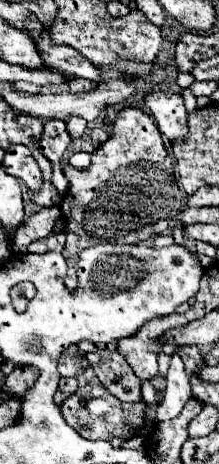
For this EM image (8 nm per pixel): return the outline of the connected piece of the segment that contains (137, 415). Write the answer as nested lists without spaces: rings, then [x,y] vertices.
[[[71,346],[61,354],[59,372],[61,372],[61,376],[73,376],[79,382],[77,392],[71,394],[61,404],[61,414],[63,414],[65,422],[71,428],[75,428],[83,438],[87,438],[87,440],[107,440],[117,448],[117,446],[121,446],[123,440],[133,438],[141,432],[141,424],[143,424],[145,410],[147,410],[145,400],[141,400],[141,402],[121,402],[113,394],[109,394],[109,390],[95,376],[93,368],[89,366],[89,362],[87,362],[85,354],[79,350],[79,346]]]

